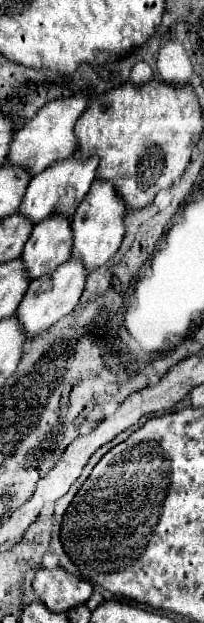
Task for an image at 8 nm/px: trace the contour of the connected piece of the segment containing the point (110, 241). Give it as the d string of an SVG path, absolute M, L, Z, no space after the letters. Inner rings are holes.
M96 179L84 197L84 201L78 205L76 213L72 215L72 231L74 231L74 247L72 257L82 257L86 269L96 269L104 265L120 247L124 239L124 217L128 213L128 205L118 197L114 185Z

